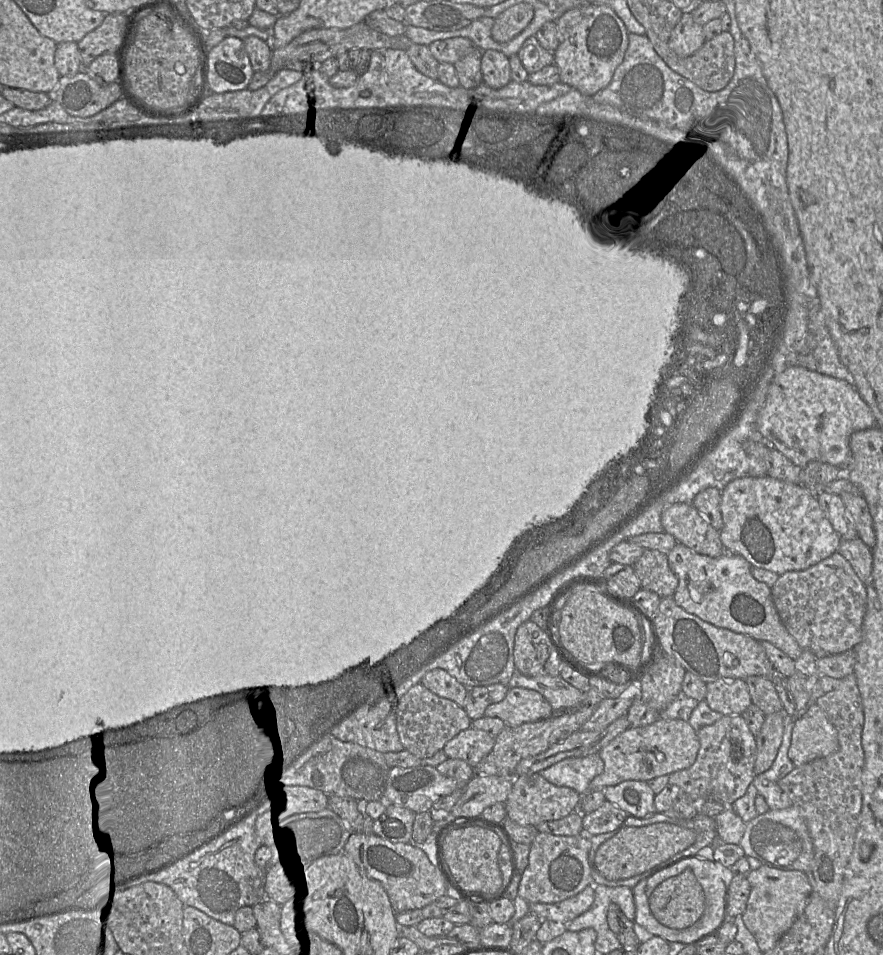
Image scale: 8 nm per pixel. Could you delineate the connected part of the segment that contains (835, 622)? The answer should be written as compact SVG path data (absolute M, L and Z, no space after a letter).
M839 552L805 570L779 575L771 594L782 623L802 650L836 654L849 651L860 642L866 612L866 585Z

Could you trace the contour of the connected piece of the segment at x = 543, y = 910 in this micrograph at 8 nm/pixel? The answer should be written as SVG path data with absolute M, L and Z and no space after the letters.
M598 884L589 885L579 894L562 902L529 903L530 912L535 913L542 920L569 924L592 906L595 897L594 885Z

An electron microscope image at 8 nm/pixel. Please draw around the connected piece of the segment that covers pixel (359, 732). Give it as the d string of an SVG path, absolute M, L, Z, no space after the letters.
M394 692L379 704L365 706L335 727L331 734L383 754L399 752L402 745L396 728L396 707L401 694Z

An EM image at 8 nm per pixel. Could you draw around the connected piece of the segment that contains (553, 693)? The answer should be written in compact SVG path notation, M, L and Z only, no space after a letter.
M516 669L507 686L537 691L549 702L554 712L572 710L584 701L584 692L561 676L527 677Z

